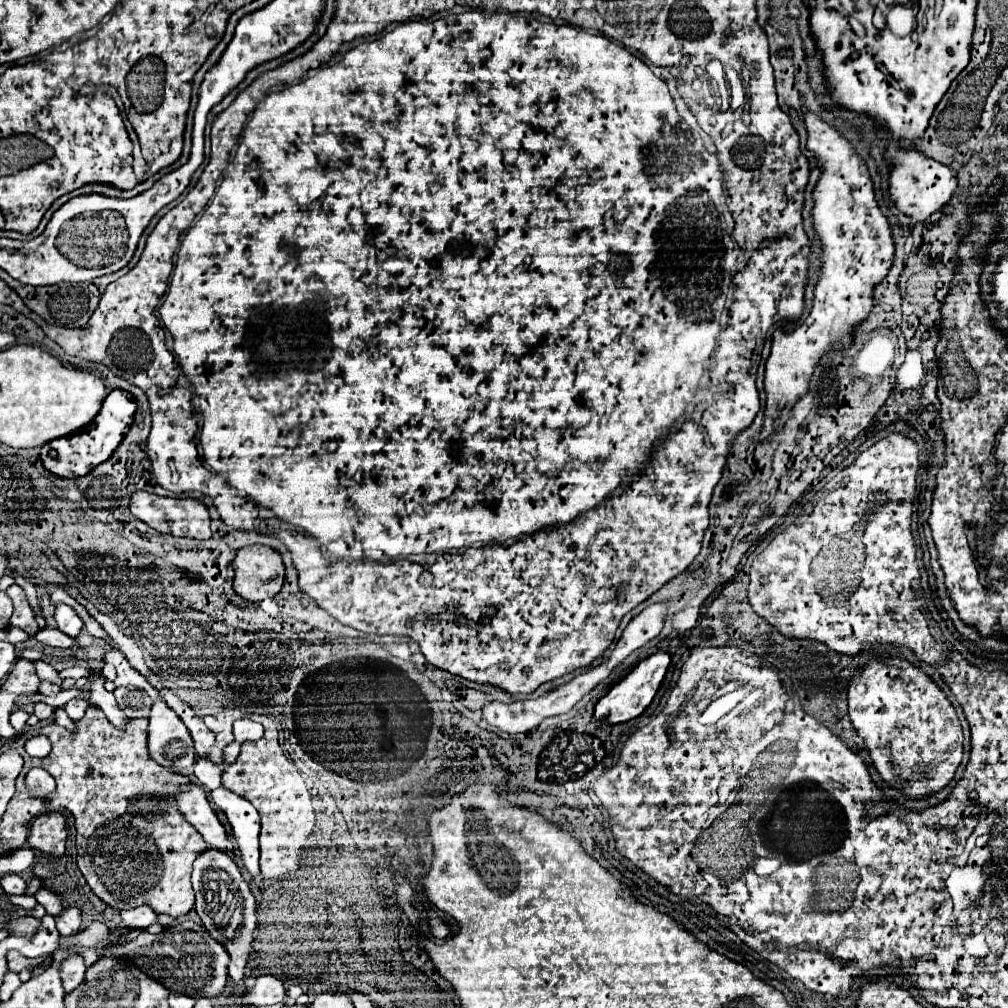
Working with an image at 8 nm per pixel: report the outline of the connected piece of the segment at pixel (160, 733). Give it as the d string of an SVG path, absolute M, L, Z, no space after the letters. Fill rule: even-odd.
M161 698L153 704L149 714L147 748L149 756L165 768L185 770L197 760L189 730Z

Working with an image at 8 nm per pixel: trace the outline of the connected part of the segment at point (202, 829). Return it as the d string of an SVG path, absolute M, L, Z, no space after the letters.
M193 782L185 784L179 792L175 792L173 798L185 820L199 830L199 834L211 848L219 848L227 852L233 850L233 844L227 840L223 824L215 816L215 810L209 806L205 790L199 784Z

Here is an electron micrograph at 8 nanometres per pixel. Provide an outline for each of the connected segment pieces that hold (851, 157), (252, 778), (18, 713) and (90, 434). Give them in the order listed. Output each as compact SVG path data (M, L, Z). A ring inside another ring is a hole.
M805 114L805 126L809 132L807 148L821 164L821 176L813 190L811 210L813 228L821 240L821 268L809 324L803 322L791 334L773 334L771 354L765 364L767 410L761 440L773 436L773 424L781 420L781 412L777 410L793 408L801 394L805 394L809 376L823 352L831 350L835 342L839 346L851 342L851 330L867 318L873 306L871 290L875 282L885 278L895 252L889 222L875 202L873 182L863 158L857 156L855 148L843 140L833 126L825 124L817 116Z
M223 710L219 714L205 716L203 722L217 736L215 746L209 752L209 760L215 762L215 764L223 762L223 748L233 740L231 728L223 728L223 726L231 726L233 720L237 720L237 718L259 720L265 728L265 734L259 742L241 744L241 752L239 752L237 760L233 764L223 766L223 786L229 788L231 792L243 796L245 800L249 800L261 816L259 836L261 876L263 878L283 878L285 874L299 870L301 864L303 864L305 850L307 850L305 846L307 846L307 840L309 840L309 836L313 832L313 826L315 826L315 812L313 812L313 806L311 806L311 794L305 786L303 776L295 768L293 760L289 760L283 754L283 750L279 746L277 726L269 716L259 716L259 714L247 716L241 710Z
M19 708L19 710L15 710L15 712L11 714L11 726L13 726L17 732L23 732L23 730L25 730L25 724L27 724L27 718L29 718L29 714Z
M123 390L109 392L107 398L103 400L99 414L87 426L83 426L83 430L77 430L75 434L67 436L67 438L55 438L41 448L43 466L61 478L79 478L79 476L89 474L95 466L105 462L115 452L115 448L123 440L123 434L131 426L131 418L133 418L135 410L137 410L137 404L129 392L123 392ZM49 450L57 450L57 456L49 458L47 456Z

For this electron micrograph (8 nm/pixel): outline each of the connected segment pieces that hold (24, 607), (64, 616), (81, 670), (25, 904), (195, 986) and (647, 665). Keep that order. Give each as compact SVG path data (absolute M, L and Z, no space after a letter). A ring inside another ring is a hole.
M9 586L5 592L9 594L9 598L13 600L13 606L15 606L15 612L11 616L11 624L25 630L27 634L37 634L39 626L35 620L35 612L33 612L31 604L27 602L23 588L21 586Z
M59 604L57 606L57 612L55 612L55 620L57 620L57 628L61 632L65 632L67 636L71 638L77 638L81 628L83 628L83 622L81 618L75 614L75 610L67 604Z
M75 666L72 668L65 669L59 673L62 680L67 678L71 678L73 680L77 680L77 678L81 677L89 677L90 676L90 669L87 666Z
M7 895L7 896L12 904L17 906L19 905L24 909L31 910L38 904L34 896L30 895Z
M185 920L185 922L179 922L175 926L169 926L159 934L149 934L143 930L135 940L123 942L123 944L121 942L117 944L111 940L111 932L103 922L93 922L93 924L89 924L89 928L79 930L77 934L61 936L59 948L65 948L65 950L93 948L101 956L115 956L119 960L121 958L133 960L135 966L139 970L143 970L143 974L161 982L173 994L185 994L185 996L191 996L195 1000L221 996L221 992L225 990L227 980L229 980L229 974L227 974L227 966L231 962L229 952L223 948L223 944L215 942L207 934L207 930L203 930L203 926L195 924L193 920Z
M657 652L657 654L641 660L621 682L617 682L603 698L599 698L599 702L595 704L593 720L607 722L607 724L621 724L621 722L637 718L651 704L651 700L655 698L657 688L659 688L661 680L667 674L669 662L671 662L671 658L669 658L667 652Z

